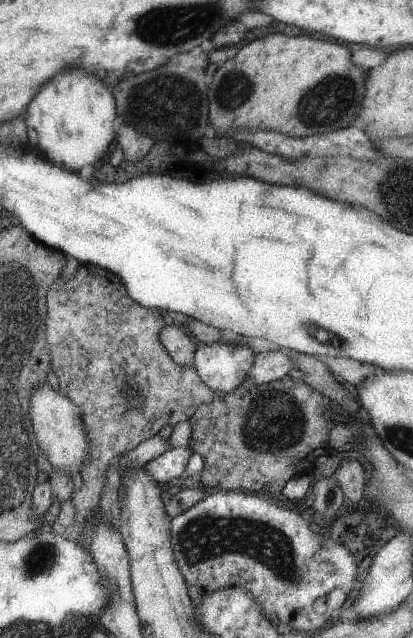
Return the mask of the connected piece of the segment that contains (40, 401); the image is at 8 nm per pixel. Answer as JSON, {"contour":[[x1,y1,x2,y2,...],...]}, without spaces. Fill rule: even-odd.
{"contour":[[43,381,39,383,29,399,29,417,38,446,43,449,43,454,52,468,58,469,62,473,68,473,70,476,73,472,79,473,81,465,89,456,88,442,79,407,64,395,55,392]]}

